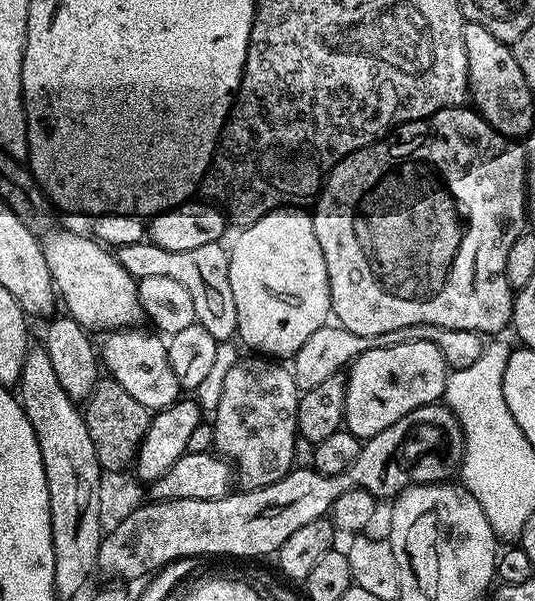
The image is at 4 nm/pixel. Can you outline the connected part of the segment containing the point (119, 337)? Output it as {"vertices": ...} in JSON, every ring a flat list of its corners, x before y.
{"vertices":[[124,328,106,331,100,337,103,339,98,339,97,353,101,359,102,369,110,377,115,378,117,384,121,384,121,388,125,388,125,392,129,392,129,396,133,396,133,400,137,400,137,404,141,404,146,410,154,412,156,410,163,410,166,406,171,406,175,402,180,401,181,387,177,376,173,376,173,368,169,364,167,342,158,333,152,332,150,329,147,329,148,331,143,329]]}

